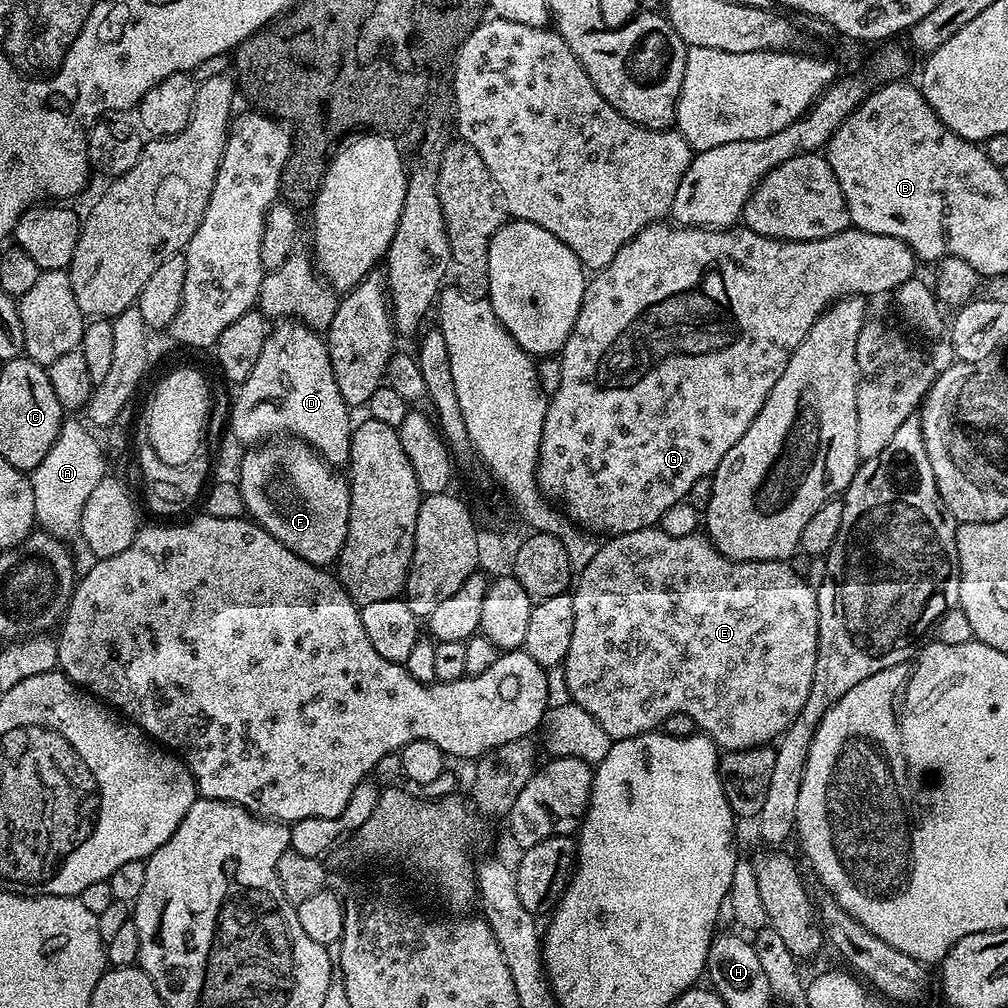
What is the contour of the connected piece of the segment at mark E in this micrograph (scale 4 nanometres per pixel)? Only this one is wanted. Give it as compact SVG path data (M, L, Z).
M660 527L643 528L642 530L634 530L633 532L622 532L613 535L605 544L601 543L597 547L594 558L590 558L590 566L583 568L574 580L574 587L571 589L570 595L574 602L574 634L570 637L570 650L566 654L563 662L564 673L566 674L566 686L572 695L571 703L582 706L582 710L586 710L590 714L594 714L594 718L598 722L598 726L602 726L602 730L606 730L606 734L610 734L613 741L625 740L631 736L637 736L643 732L650 732L661 727L663 720L668 720L671 716L688 715L694 723L697 724L699 731L703 735L708 736L714 741L717 749L727 750L729 752L741 752L747 748L759 748L768 746L777 738L784 735L784 731L790 726L790 722L794 722L794 718L798 718L798 714L802 710L802 706L806 706L806 698L810 694L810 686L812 685L812 676L816 672L816 651L818 650L818 602L816 601L815 587L810 583L807 584L794 569L791 563L783 560L731 560L726 558L719 550L717 550L707 535L693 534L683 536L682 538L674 538L670 534L666 534Z

